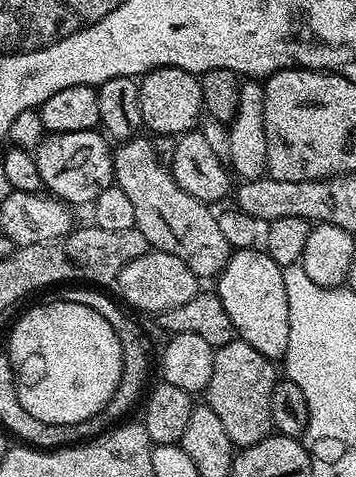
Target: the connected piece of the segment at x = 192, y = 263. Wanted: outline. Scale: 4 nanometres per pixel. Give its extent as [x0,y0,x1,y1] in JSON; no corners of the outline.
[114,136,233,280]

